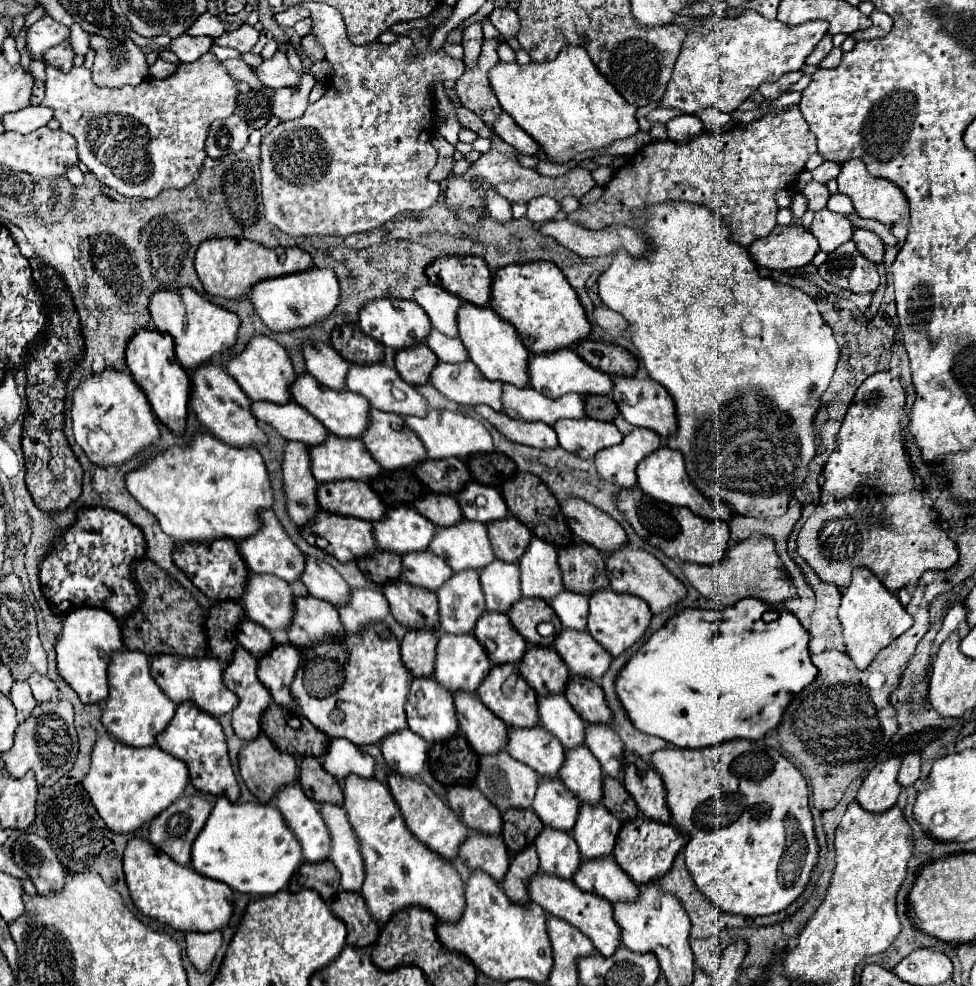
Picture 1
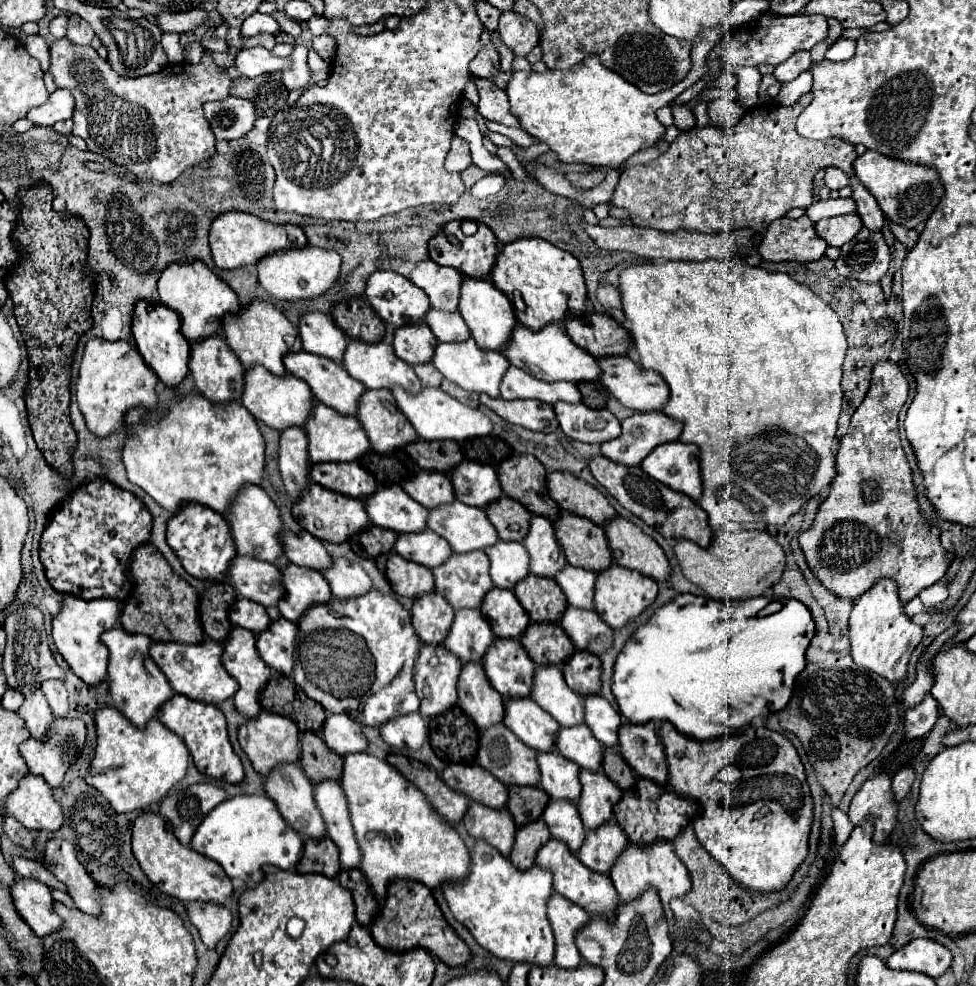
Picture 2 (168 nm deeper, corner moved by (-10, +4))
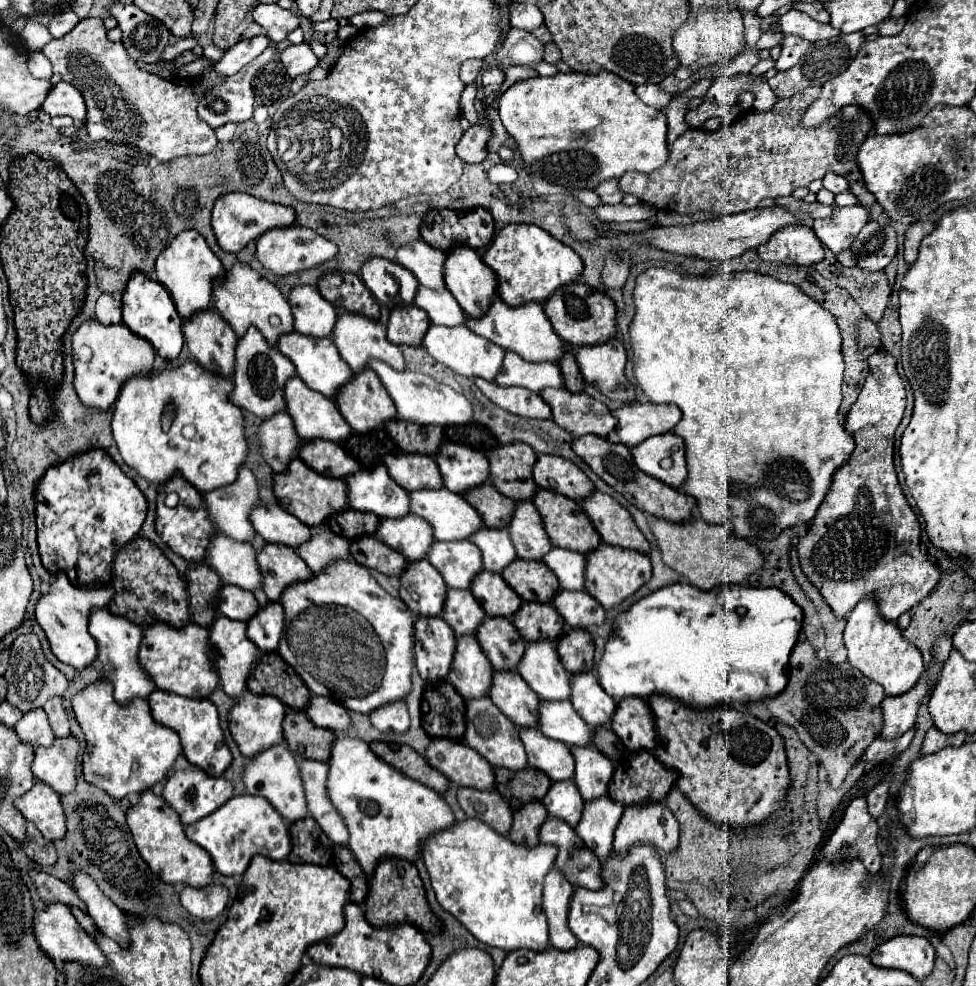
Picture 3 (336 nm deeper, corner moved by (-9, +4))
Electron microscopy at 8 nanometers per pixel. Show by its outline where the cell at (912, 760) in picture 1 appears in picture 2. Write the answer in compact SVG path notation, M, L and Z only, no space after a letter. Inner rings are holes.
M906 766L906 768L902 768L902 770L898 770L894 774L894 778L892 778L892 790L894 790L894 796L898 800L902 800L908 794L914 778L916 778L916 770L910 768L910 766Z

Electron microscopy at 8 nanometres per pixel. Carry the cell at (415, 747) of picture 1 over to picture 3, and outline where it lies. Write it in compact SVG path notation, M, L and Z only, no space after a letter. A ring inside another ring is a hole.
M397 700L397 704L387 704L377 712L371 712L369 718L371 718L371 724L381 732L403 734L409 730L409 712L403 700Z

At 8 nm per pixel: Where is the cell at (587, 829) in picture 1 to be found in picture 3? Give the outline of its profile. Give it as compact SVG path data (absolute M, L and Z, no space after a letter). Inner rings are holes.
M593 744L589 748L571 748L575 758L575 784L583 800L593 800L607 794L609 782L613 778L613 762L607 756L601 756Z

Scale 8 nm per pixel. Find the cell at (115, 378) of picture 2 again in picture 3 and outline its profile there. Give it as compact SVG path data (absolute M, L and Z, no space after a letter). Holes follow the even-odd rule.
M85 320L73 334L73 364L75 364L75 390L79 400L85 406L109 410L125 380L133 374L147 374L153 368L155 350L153 346L137 336L135 332L129 332L125 324L101 324L99 320Z

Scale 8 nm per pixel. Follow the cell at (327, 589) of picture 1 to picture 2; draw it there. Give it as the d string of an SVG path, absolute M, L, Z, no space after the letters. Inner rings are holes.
M284 530L282 540L284 540L286 556L296 566L302 566L302 568L308 568L308 570L318 570L318 572L324 574L334 562L332 556L322 546L322 542L308 532L294 534L290 530Z

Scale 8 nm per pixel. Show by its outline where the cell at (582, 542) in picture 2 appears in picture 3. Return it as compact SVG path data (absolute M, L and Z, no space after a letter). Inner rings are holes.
M537 488L533 504L543 518L547 536L553 546L585 554L597 548L597 544L601 542L597 530L589 522L577 500L569 500L567 496Z

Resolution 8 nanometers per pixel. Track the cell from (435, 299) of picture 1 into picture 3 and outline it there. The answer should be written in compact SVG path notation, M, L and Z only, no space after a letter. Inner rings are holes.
M417 238L411 244L405 244L403 248L399 248L397 262L401 266L409 268L409 272L413 272L413 276L419 280L419 284L423 284L431 290L445 288L445 282L443 282L445 252L425 244L425 240Z

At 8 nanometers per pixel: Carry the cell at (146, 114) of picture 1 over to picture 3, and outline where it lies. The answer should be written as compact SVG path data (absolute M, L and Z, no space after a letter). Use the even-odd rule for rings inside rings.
M101 18L81 20L63 38L57 38L57 40L53 38L49 44L45 44L43 54L51 60L55 74L59 74L65 82L81 90L87 104L87 132L93 142L95 140L127 142L131 146L139 146L147 150L149 156L157 158L159 162L173 160L185 154L209 154L217 146L213 128L209 128L209 124L205 124L197 116L197 104L203 98L205 88L197 80L191 80L191 82L179 80L179 84L173 84L167 78L141 70L137 62L131 60L131 56L125 52L123 42L111 42L107 38L107 30Z

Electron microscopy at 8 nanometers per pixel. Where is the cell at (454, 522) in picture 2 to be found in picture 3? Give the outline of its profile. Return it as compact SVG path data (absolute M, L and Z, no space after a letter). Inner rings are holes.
M447 488L409 492L409 510L433 526L435 540L465 540L483 528L469 502Z

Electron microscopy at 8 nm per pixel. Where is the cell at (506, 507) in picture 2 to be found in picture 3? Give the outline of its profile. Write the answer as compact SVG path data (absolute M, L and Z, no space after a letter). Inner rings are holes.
M489 482L485 486L477 486L463 494L463 498L477 510L477 514L483 518L485 526L489 528L507 528L511 522L515 502L497 492Z

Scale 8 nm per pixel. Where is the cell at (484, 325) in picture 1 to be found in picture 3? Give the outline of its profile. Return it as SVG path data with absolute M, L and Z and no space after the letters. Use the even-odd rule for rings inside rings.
M457 248L457 252L447 252L447 262L445 262L445 272L443 280L447 290L457 298L461 304L463 312L467 316L479 318L487 312L495 292L497 292L497 280L495 274L489 270L489 266L483 262L479 252L473 252L473 248Z

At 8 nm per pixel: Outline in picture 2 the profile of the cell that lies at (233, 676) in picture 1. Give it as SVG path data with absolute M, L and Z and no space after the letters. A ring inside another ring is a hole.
M234 628L230 640L226 640L226 644L224 644L222 662L224 662L226 670L228 670L228 674L232 678L236 678L236 682L240 684L240 690L234 694L236 710L244 718L256 718L260 714L260 710L262 710L262 706L258 704L258 696L262 694L262 688L266 686L266 680L270 680L270 676L272 676L272 670L266 666L266 662L258 654L256 636L246 628Z

